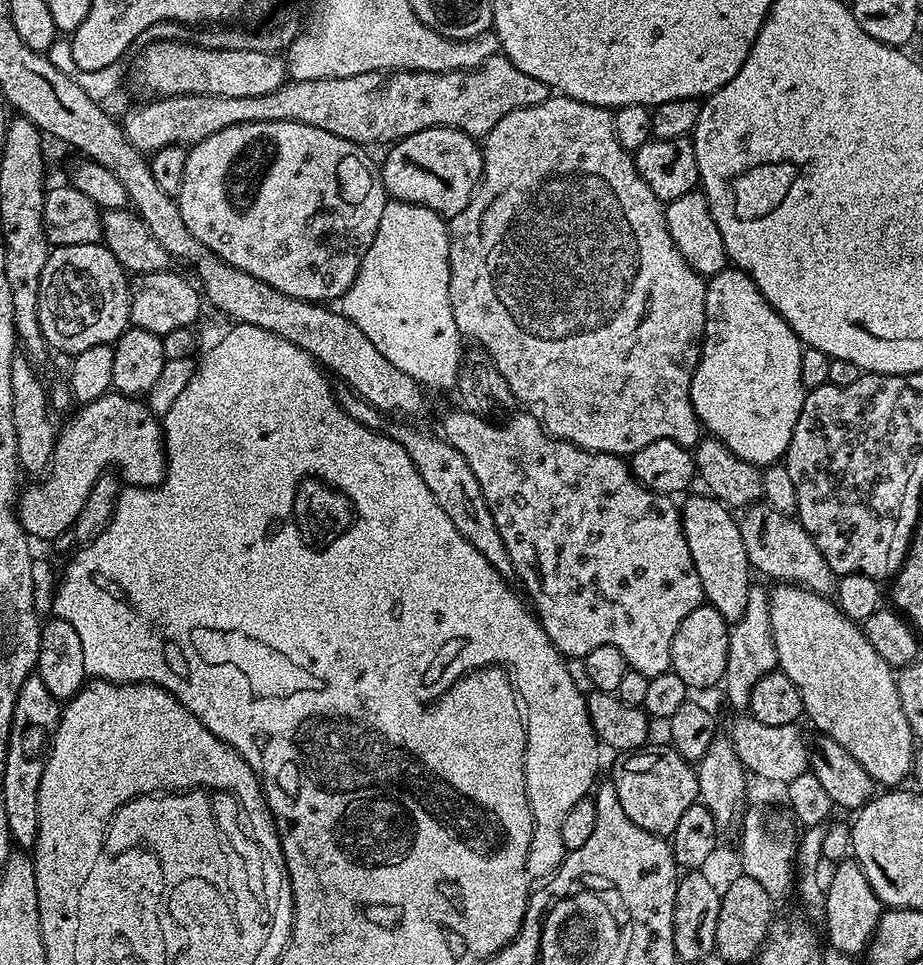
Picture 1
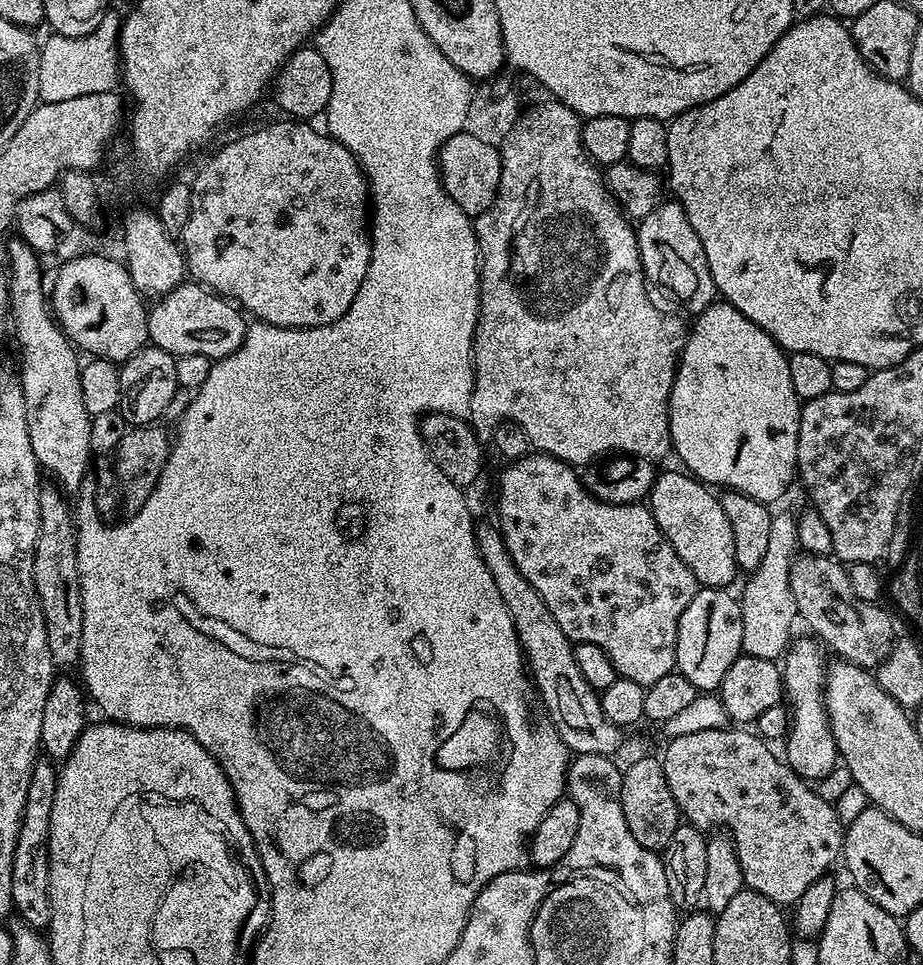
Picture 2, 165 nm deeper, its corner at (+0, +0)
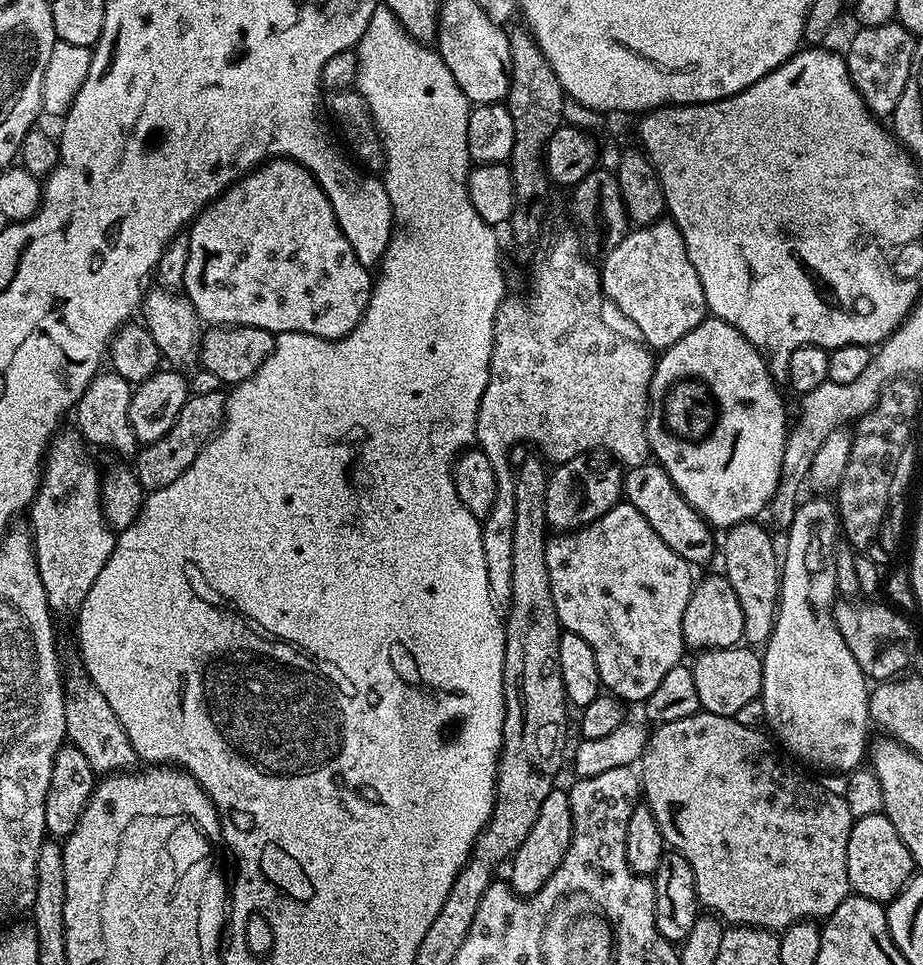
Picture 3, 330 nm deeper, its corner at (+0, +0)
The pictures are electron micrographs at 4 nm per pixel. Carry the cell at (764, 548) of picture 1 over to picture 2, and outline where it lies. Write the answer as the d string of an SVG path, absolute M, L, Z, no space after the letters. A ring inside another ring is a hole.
M797 555L790 570L790 590L794 594L799 619L803 623L805 620L817 632L815 635L836 651L837 657L849 660L859 668L875 670L886 658L886 654L890 654L894 635L887 610L880 608L879 603L859 600L854 590L850 590L848 568L841 561L831 555Z

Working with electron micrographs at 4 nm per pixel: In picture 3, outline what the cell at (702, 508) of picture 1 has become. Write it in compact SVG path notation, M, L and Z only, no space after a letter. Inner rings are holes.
M649 462L627 469L624 474L624 496L627 503L632 504L634 510L638 510L638 514L650 522L650 526L654 526L654 534L658 534L658 538L662 538L670 550L677 552L689 564L699 566L706 563L715 552L717 555L718 540L712 537L712 525L696 513L686 498L682 498L670 474L666 474L661 464Z

